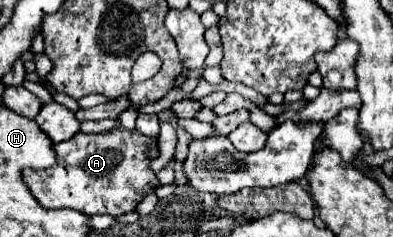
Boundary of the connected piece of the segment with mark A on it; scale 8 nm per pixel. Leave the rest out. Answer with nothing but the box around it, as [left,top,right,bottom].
[24,126,158,216]

